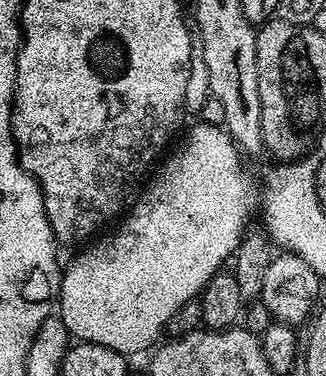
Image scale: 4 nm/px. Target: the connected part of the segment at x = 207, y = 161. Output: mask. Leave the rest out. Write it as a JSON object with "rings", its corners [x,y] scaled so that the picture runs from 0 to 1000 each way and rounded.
{"rings":[[[623,322],[604,330],[555,375],[552,394],[515,426],[500,426],[503,447],[451,479],[399,559],[353,596],[356,617],[270,652],[285,657],[245,662],[261,668],[239,670],[193,713],[178,835],[236,904],[334,923],[383,949],[405,949],[414,934],[442,934],[454,920],[463,926],[494,899],[488,891],[506,888],[521,843],[558,811],[604,793],[696,702],[687,697],[721,681],[764,601],[761,476],[736,436],[742,404],[684,335]]]}

